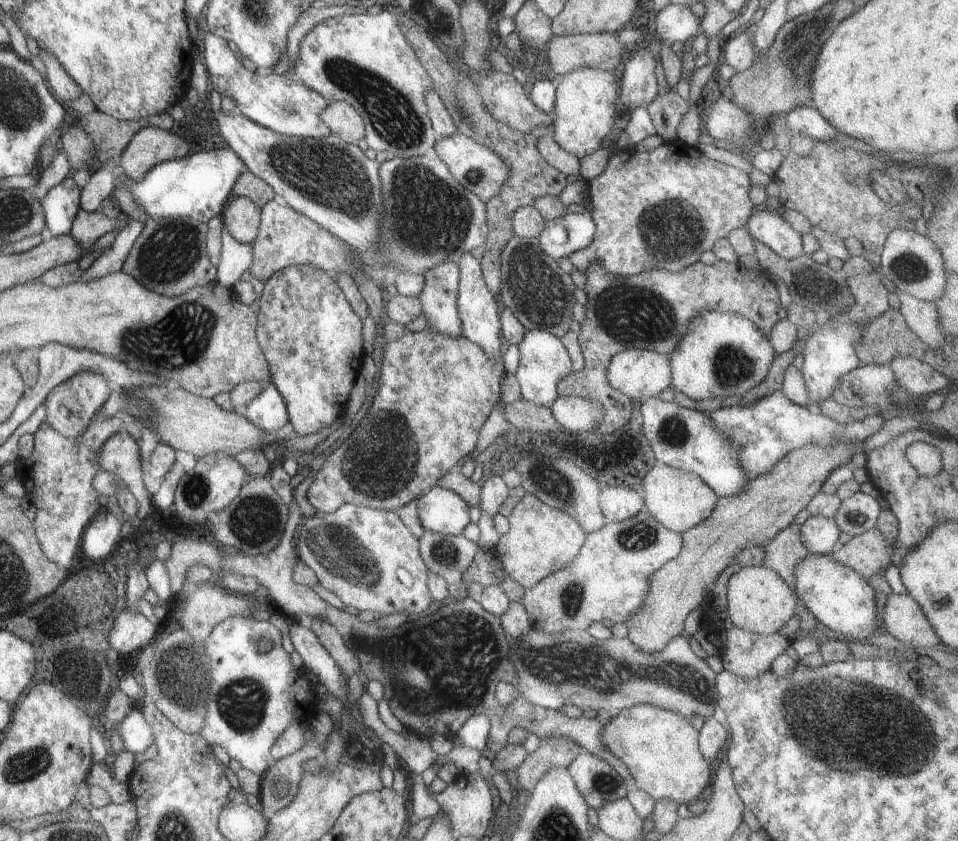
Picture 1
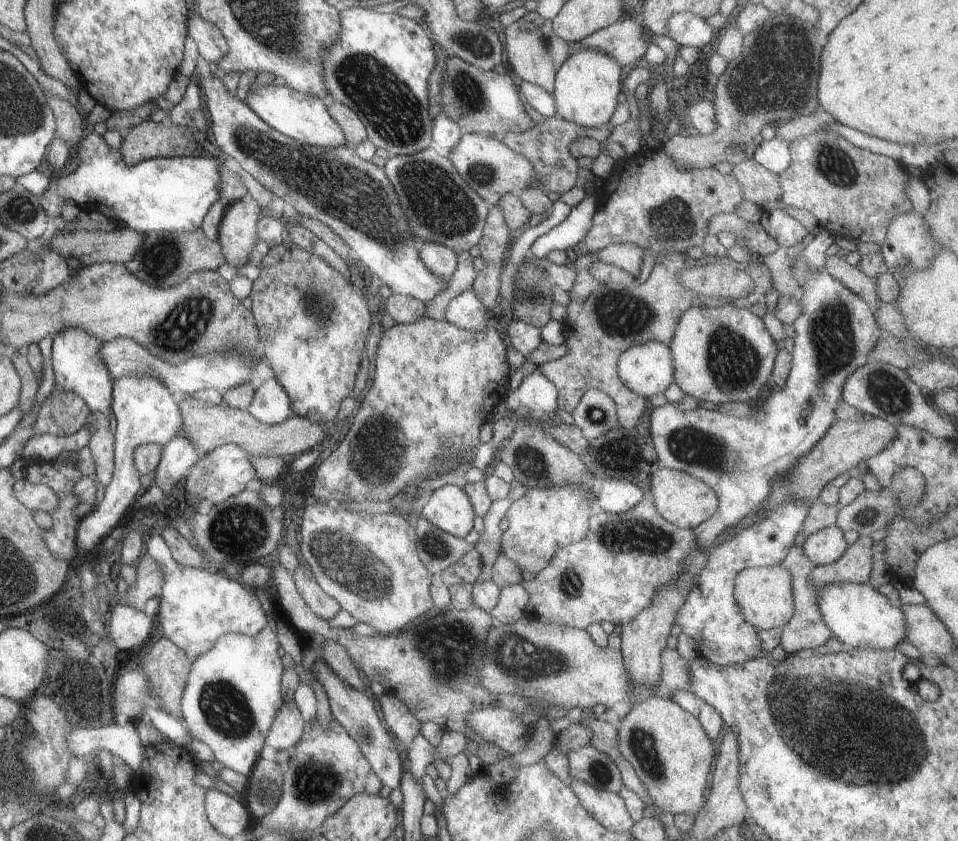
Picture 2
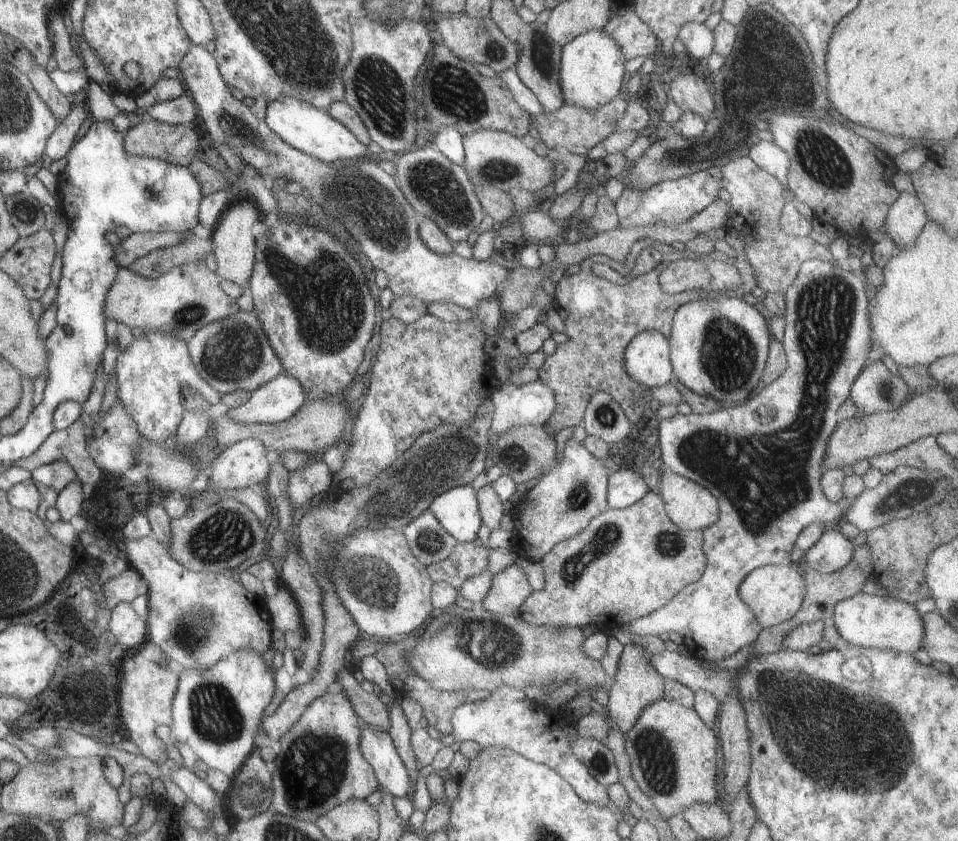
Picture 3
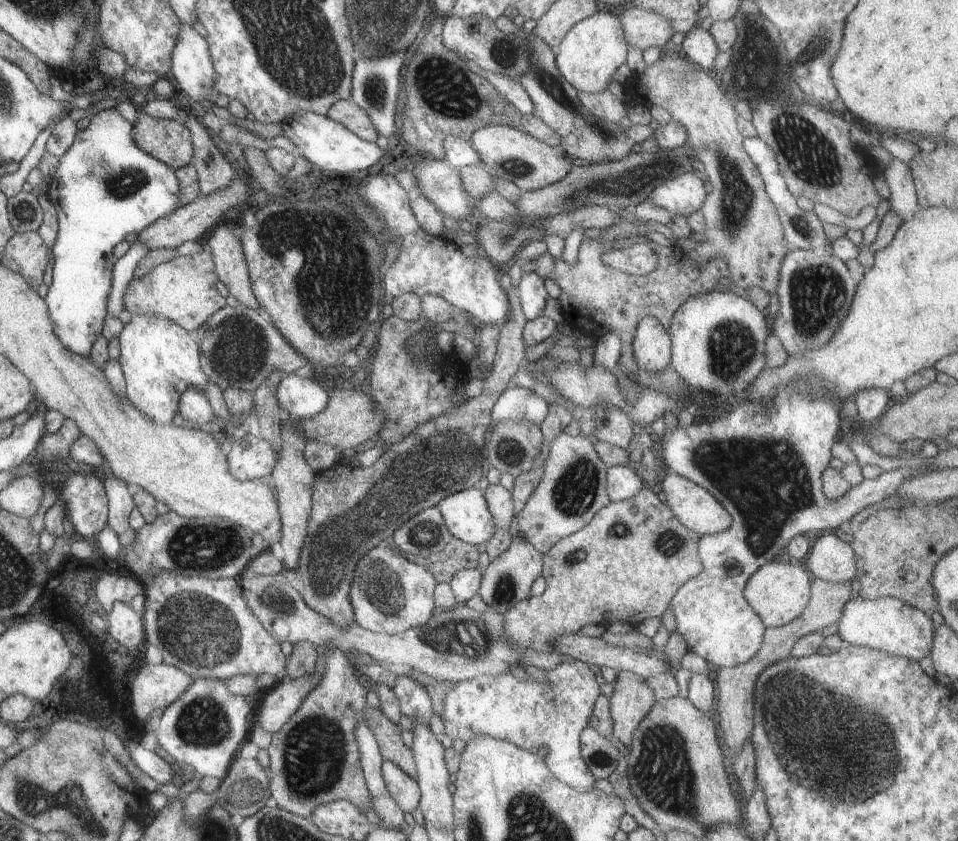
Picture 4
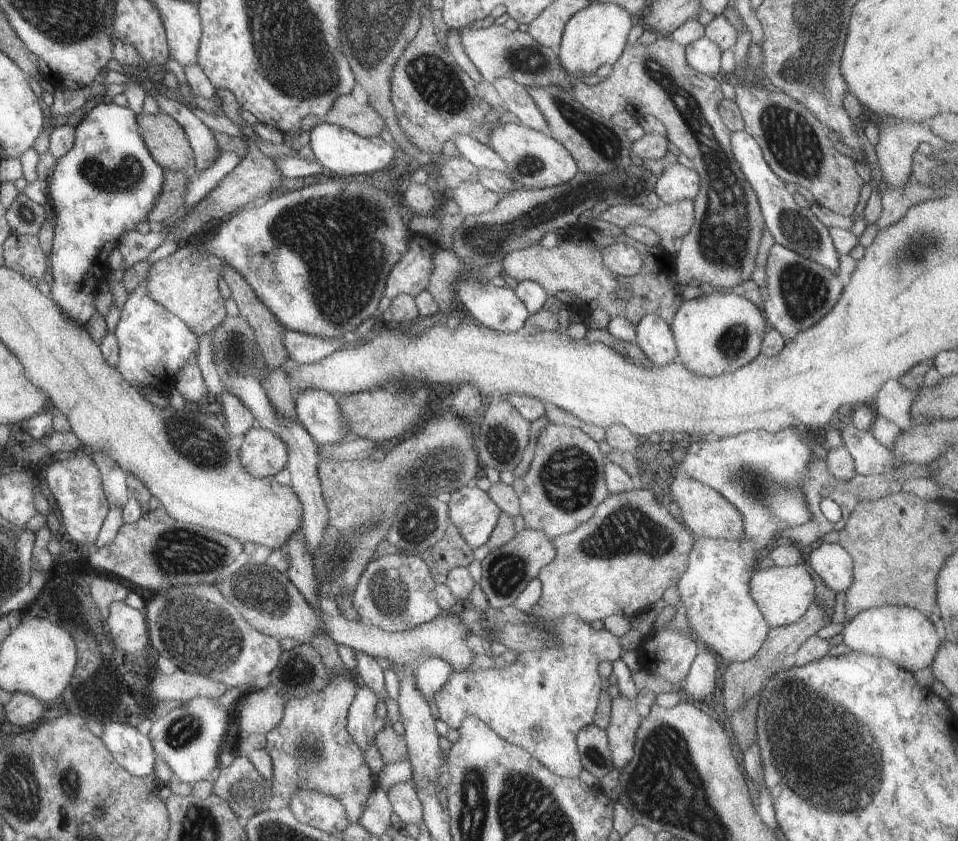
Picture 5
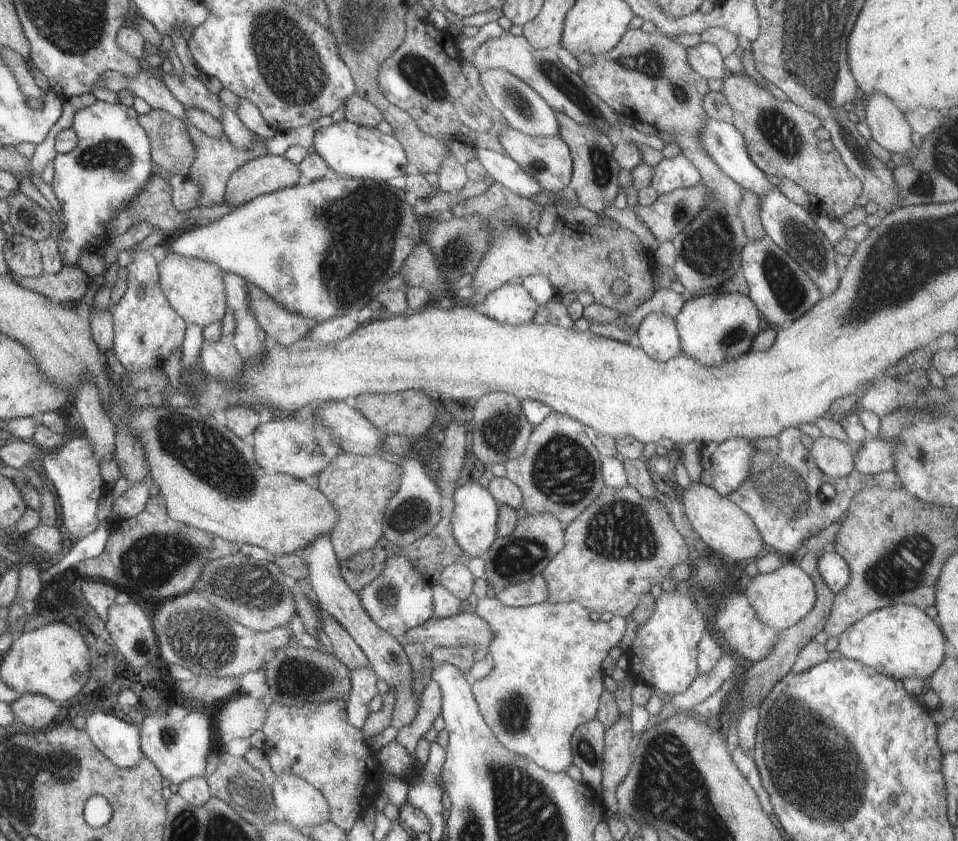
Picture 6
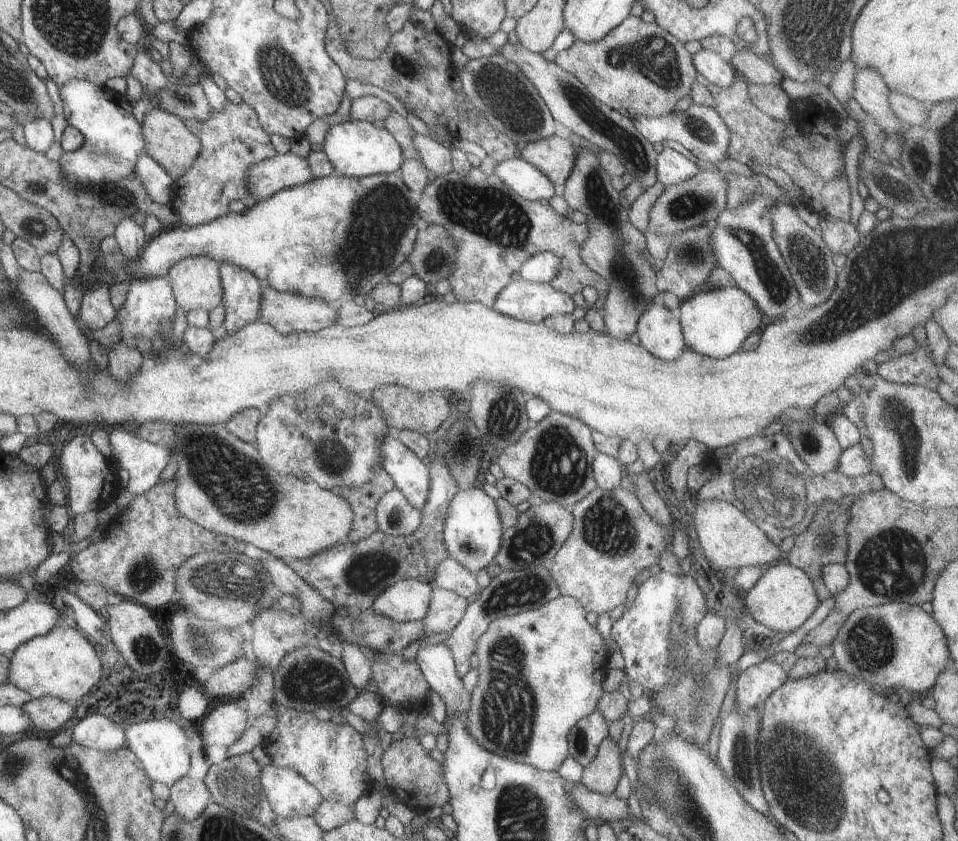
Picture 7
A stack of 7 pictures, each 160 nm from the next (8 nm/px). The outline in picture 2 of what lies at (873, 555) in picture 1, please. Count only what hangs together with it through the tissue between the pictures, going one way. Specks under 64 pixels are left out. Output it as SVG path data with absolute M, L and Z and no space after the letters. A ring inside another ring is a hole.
M860 535L837 561L827 565L815 565L810 574L818 590L830 583L850 581L867 584L872 572L872 537Z

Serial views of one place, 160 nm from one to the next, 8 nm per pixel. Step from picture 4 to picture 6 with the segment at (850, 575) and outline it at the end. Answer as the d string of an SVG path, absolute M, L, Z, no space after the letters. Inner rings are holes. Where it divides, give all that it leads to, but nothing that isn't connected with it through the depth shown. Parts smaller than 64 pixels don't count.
M834 548L821 552L816 563L818 572L832 592L840 592L849 583L851 572L848 563Z

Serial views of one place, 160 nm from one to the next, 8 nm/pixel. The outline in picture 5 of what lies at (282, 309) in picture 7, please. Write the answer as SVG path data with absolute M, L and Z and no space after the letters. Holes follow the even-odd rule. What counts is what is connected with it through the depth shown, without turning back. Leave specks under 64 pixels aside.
M224 264L223 279L229 286L231 299L236 302L239 314L247 320L247 323L255 332L256 343L262 351L262 358L265 360L265 368L268 371L273 371L280 367L283 368L283 364L288 357L283 343L283 332L287 331L287 329L276 320L272 312L266 308L265 303L257 297L255 290L249 285L248 280L242 276L240 271L237 271L230 265Z

